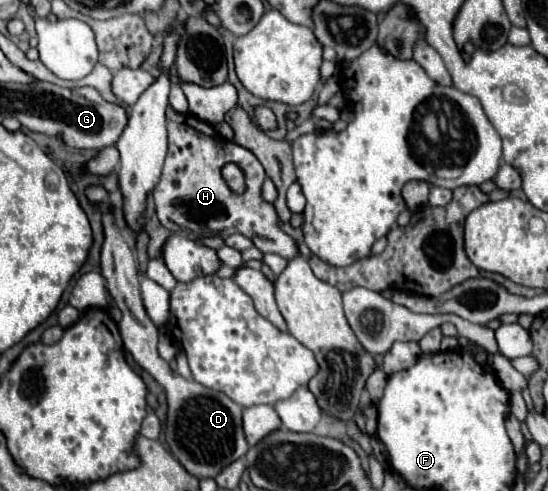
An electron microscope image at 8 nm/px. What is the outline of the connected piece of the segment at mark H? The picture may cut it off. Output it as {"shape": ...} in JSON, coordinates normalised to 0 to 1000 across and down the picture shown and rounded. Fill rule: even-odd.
{"shape":[[[310,214],[303,224],[303,242],[307,308],[296,344],[296,377],[277,389],[292,454],[314,475],[328,475],[328,466],[347,470],[358,487],[387,479],[412,487],[412,479],[434,470],[449,479],[478,515],[504,515],[522,527],[540,523],[544,507],[536,487],[507,462],[507,434],[500,418],[489,418],[489,409],[478,405],[474,385],[485,352],[467,316],[427,287],[405,283],[405,275],[398,275],[376,246],[365,246],[347,230],[321,230]],[[416,328],[442,336],[449,352],[449,389],[442,397],[427,397],[401,356],[401,340]]]}

